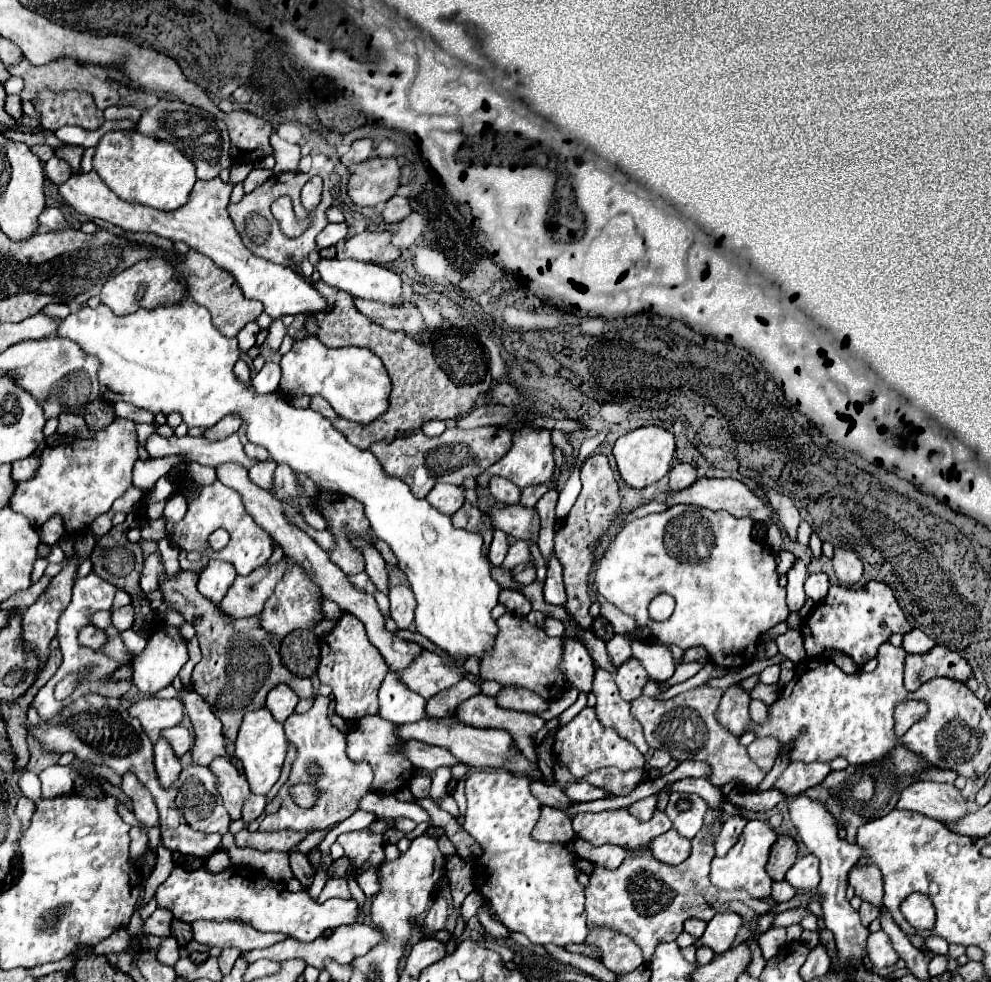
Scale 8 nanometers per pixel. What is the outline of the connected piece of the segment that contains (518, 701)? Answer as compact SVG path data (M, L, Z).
M502 687L500 693L496 695L496 701L502 709L510 711L546 711L548 701L544 701L538 693L524 689L524 687Z

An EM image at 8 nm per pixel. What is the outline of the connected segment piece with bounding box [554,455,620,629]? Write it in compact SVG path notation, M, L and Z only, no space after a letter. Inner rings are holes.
M592 455L590 463L582 465L580 479L582 479L582 493L574 503L570 515L564 519L564 527L554 535L554 551L560 563L564 565L564 585L568 595L566 609L568 613L572 613L572 617L580 627L588 629L592 625L592 617L588 613L588 607L592 603L588 597L588 573L594 561L594 547L598 545L600 535L608 531L610 523L614 521L614 511L620 505L620 493L606 455Z

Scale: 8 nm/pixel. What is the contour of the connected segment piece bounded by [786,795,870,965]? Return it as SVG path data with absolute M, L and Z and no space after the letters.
M786 795L786 805L790 811L790 821L798 829L798 835L802 843L810 849L812 855L820 859L820 875L822 881L818 885L818 893L822 895L822 909L824 909L824 925L834 933L836 947L838 947L838 957L842 959L842 965L854 965L862 963L864 953L866 953L866 939L870 931L862 927L860 915L850 907L846 901L846 875L854 867L854 863L862 855L862 847L850 845L846 839L838 839L838 823L834 815L824 807L824 803L814 801L806 795L796 795L788 797Z

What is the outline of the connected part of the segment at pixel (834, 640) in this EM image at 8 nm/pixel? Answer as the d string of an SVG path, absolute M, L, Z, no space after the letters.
M870 581L866 585L860 585L858 589L832 585L828 597L816 605L808 619L802 621L800 631L808 657L818 657L826 649L838 649L850 655L858 665L864 665L866 661L876 657L878 647L886 643L890 635L906 635L908 631L912 631L912 627L898 607L892 589L884 583Z

